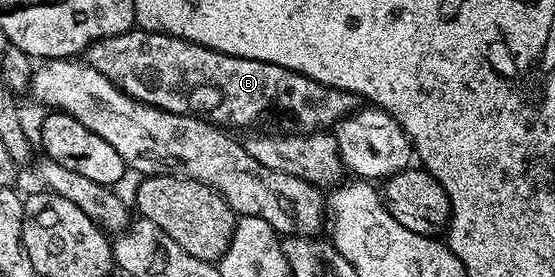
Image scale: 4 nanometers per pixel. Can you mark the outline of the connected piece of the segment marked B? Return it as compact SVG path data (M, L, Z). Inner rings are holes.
M133 29L99 39L86 52L86 61L102 77L106 77L122 93L143 103L154 105L163 111L179 115L195 115L207 119L224 129L252 127L248 129L272 129L275 123L297 123L301 132L335 128L341 119L355 115L361 106L360 96L334 89L314 81L297 71L290 71L282 65L270 65L266 61L254 61L246 57L234 57L162 31L141 31Z

